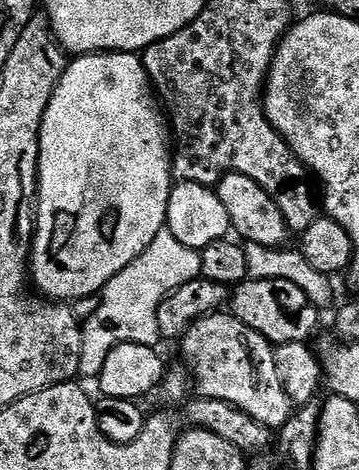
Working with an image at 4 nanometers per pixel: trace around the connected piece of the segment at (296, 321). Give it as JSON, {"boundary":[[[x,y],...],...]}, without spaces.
{"boundary":[[[247,279],[241,285],[233,286],[228,305],[240,323],[264,335],[264,339],[268,339],[273,346],[309,342],[310,336],[318,329],[318,306],[310,302],[308,295],[304,295],[296,283],[288,283],[288,279]]]}

